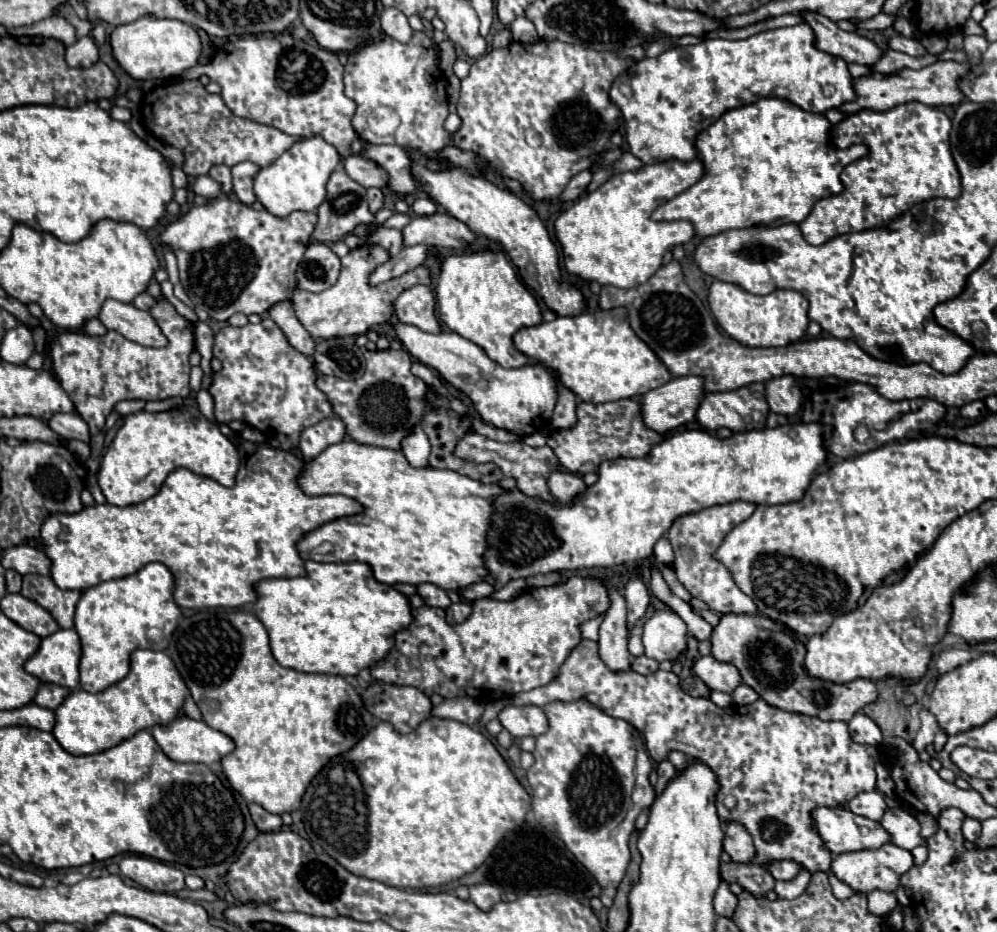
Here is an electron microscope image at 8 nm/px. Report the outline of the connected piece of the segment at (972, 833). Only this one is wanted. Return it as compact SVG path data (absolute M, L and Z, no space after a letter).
M965 817L963 821L963 837L967 841L977 841L981 835L981 821L973 819L973 817Z

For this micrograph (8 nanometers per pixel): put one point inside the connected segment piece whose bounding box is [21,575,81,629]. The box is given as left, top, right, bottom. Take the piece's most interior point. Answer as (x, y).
(61, 604)

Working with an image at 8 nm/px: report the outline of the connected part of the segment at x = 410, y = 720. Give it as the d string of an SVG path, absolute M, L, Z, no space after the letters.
M373 683L361 693L361 699L373 717L391 723L397 733L411 733L431 715L429 697L415 687Z

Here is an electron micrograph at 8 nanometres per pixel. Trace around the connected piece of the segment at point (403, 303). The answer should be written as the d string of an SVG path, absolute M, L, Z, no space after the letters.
M413 285L405 289L393 303L399 321L415 325L429 333L439 333L441 327L435 317L435 297L427 285Z

